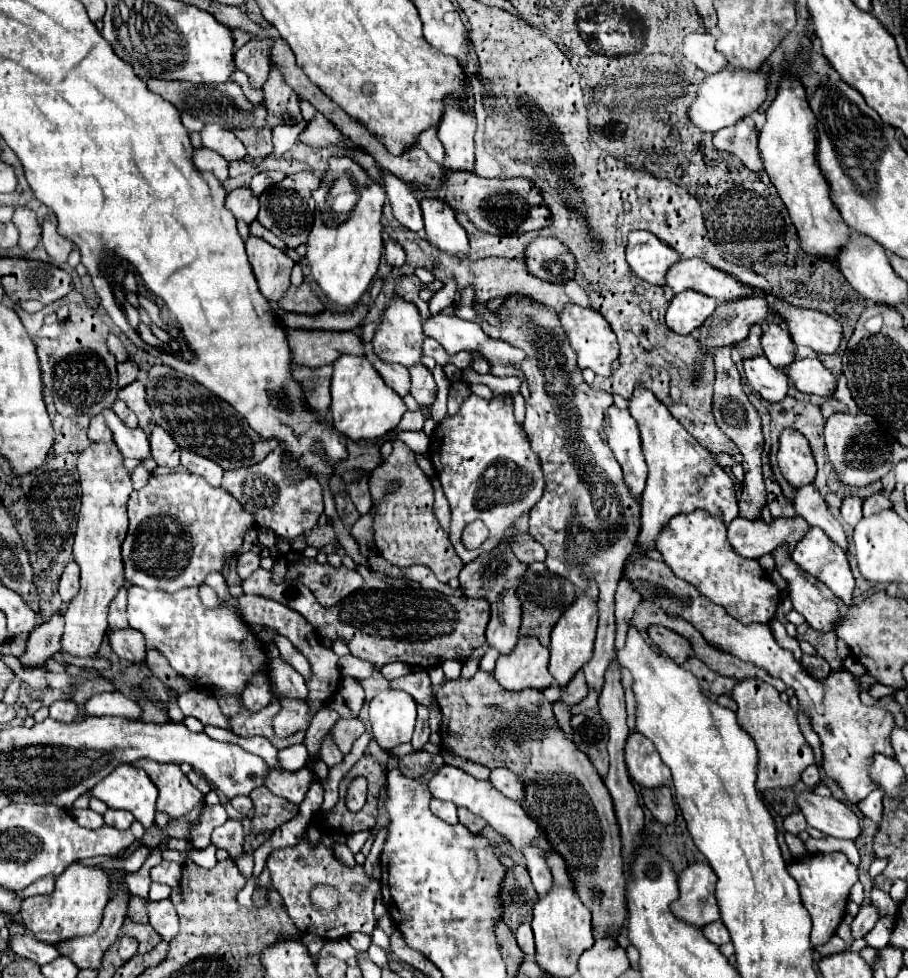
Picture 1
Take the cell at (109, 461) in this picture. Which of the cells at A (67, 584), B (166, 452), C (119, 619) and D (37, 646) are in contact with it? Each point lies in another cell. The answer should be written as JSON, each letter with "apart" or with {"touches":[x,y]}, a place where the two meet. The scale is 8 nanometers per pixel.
{"A":{"touches":[79,581]},"B":"apart","C":{"touches":[110,605]},"D":{"touches":[63,629]}}

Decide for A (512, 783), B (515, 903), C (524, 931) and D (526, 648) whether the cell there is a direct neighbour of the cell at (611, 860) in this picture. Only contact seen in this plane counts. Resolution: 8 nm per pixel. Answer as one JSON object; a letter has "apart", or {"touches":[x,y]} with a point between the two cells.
{"A":{"touches":[516,776]},"B":"apart","C":"apart","D":{"touches":[513,690]}}

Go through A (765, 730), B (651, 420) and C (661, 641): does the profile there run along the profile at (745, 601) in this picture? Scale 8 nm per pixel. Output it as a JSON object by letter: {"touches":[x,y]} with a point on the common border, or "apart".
{"A":"apart","B":{"touches":[686,513]},"C":"apart"}

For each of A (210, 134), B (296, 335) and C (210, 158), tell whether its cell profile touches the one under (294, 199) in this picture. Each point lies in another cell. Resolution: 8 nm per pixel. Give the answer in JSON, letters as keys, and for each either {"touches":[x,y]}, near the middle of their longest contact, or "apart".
{"A":"apart","B":"apart","C":"apart"}

